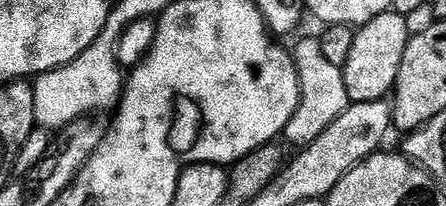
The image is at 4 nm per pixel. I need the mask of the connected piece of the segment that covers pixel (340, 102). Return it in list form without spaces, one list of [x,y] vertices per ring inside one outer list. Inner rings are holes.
[[[317,37],[302,39],[296,48],[293,48],[292,55],[299,72],[300,100],[294,116],[287,124],[284,138],[296,144],[296,147],[303,148],[317,139],[350,103],[346,96],[343,69],[332,64],[323,55]]]

